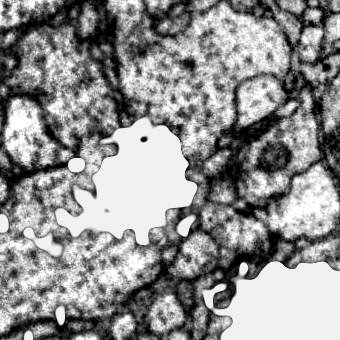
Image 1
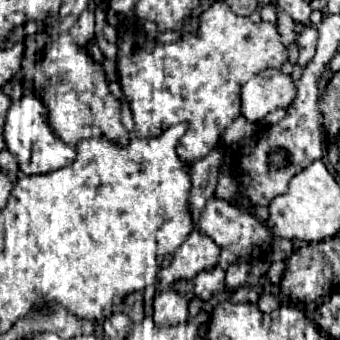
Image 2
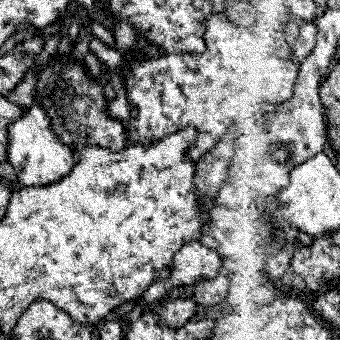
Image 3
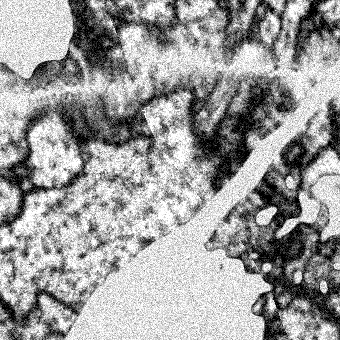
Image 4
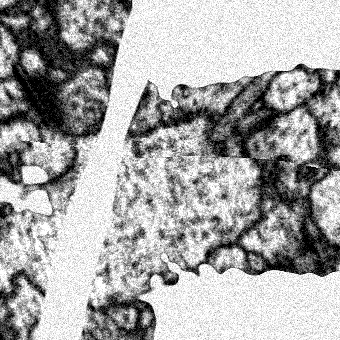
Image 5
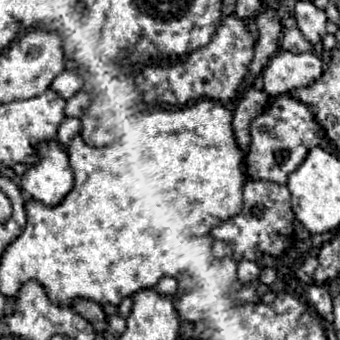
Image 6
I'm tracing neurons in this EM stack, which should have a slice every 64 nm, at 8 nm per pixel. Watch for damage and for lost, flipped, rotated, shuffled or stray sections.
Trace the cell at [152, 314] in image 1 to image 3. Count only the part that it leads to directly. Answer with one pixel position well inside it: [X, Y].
[174, 313]

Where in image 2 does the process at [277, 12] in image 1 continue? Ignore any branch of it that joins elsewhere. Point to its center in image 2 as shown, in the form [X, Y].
[288, 28]

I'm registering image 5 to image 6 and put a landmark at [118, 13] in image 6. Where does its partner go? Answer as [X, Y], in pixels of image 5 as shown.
[83, 15]

